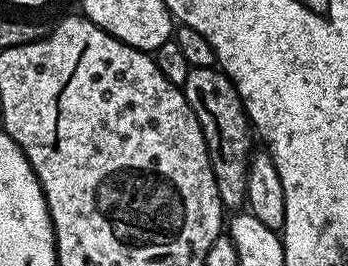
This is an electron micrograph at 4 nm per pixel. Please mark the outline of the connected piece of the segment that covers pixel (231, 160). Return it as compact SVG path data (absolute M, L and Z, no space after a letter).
M190 68L183 91L207 142L211 170L215 174L215 186L219 190L222 205L229 210L237 210L246 203L247 182L251 149L254 137L245 114L245 107L220 68Z

